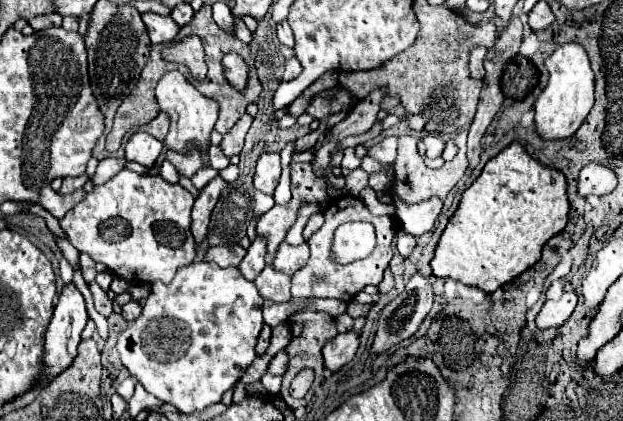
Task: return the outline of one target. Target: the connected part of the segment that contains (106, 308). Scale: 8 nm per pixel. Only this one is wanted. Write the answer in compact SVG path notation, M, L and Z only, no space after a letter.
M91 282L91 284L89 284L89 288L91 288L93 300L95 300L95 308L97 308L97 312L99 312L99 314L103 314L105 318L109 318L109 316L113 314L113 308L111 308L111 300L107 298L105 290L101 290L97 282Z

